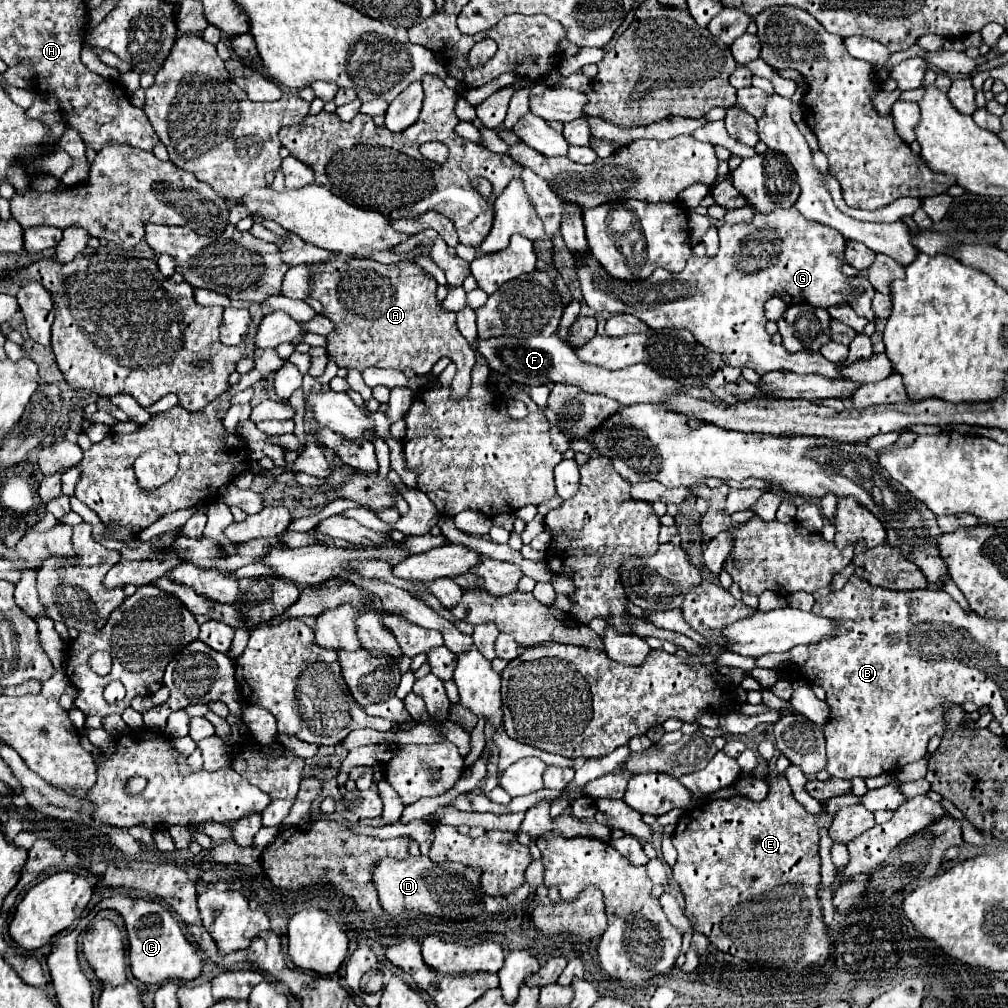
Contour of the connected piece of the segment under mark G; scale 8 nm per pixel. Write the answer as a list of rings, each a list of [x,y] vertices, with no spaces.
[[[794,207],[790,209],[774,209],[770,215],[756,213],[754,223],[740,223],[740,225],[722,225],[720,227],[720,251],[714,259],[708,257],[690,257],[686,269],[682,273],[668,273],[664,269],[656,269],[650,279],[644,281],[618,281],[610,277],[602,265],[588,253],[586,257],[580,257],[576,261],[576,273],[582,283],[582,295],[588,307],[592,307],[596,313],[630,313],[644,321],[650,329],[688,329],[694,335],[694,341],[704,345],[706,349],[720,353],[722,361],[730,367],[750,367],[758,375],[764,375],[768,371],[792,371],[800,375],[816,373],[826,379],[840,379],[840,369],[822,357],[820,353],[788,353],[784,347],[774,345],[770,341],[770,335],[766,333],[766,317],[764,317],[764,303],[768,297],[782,297],[788,305],[806,301],[814,307],[832,307],[842,301],[848,301],[850,297],[860,295],[860,291],[848,287],[850,277],[846,277],[840,271],[840,265],[844,263],[840,259],[840,253],[844,249],[844,237],[834,231],[828,225],[822,225],[818,221],[810,221],[802,217]]]

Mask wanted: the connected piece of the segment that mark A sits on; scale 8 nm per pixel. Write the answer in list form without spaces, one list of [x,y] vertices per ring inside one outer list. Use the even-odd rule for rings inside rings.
[[[334,255],[324,263],[312,265],[310,297],[318,299],[334,329],[326,335],[328,357],[344,369],[364,371],[368,367],[382,369],[414,369],[416,375],[428,375],[438,359],[448,357],[456,363],[458,373],[452,383],[454,397],[464,397],[470,389],[470,371],[476,353],[456,327],[456,313],[446,311],[436,297],[436,279],[418,263],[384,265],[372,259]],[[346,299],[364,299],[346,325]]]

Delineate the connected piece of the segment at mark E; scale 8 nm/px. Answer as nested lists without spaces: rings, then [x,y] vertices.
[[[772,775],[764,781],[770,789],[762,801],[752,801],[744,795],[712,799],[704,805],[692,807],[694,811],[690,809],[680,817],[672,835],[672,843],[678,851],[672,877],[684,893],[686,915],[692,921],[694,931],[706,935],[716,949],[750,963],[800,971],[802,967],[822,965],[830,951],[828,931],[822,921],[816,893],[820,885],[820,829],[832,825],[834,813],[808,813],[794,799],[784,775]]]

